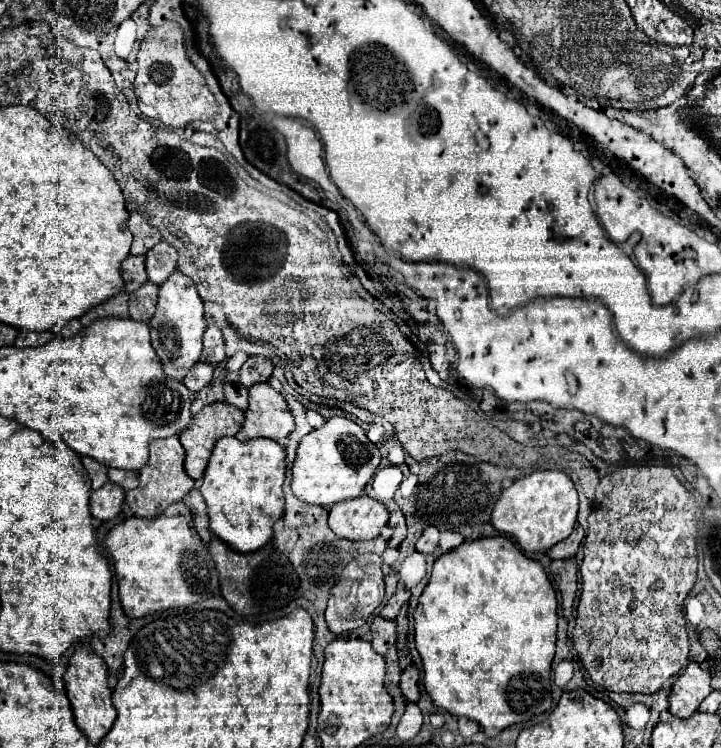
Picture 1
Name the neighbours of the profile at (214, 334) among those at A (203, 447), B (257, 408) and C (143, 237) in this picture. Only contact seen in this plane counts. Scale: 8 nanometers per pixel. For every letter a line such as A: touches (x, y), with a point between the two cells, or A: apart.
A: apart
B: apart
C: apart

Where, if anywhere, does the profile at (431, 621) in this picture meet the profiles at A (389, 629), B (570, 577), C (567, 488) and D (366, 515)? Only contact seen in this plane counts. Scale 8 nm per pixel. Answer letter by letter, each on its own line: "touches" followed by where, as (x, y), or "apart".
A: apart
B: touches (551, 579)
C: touches (515, 543)
D: apart

